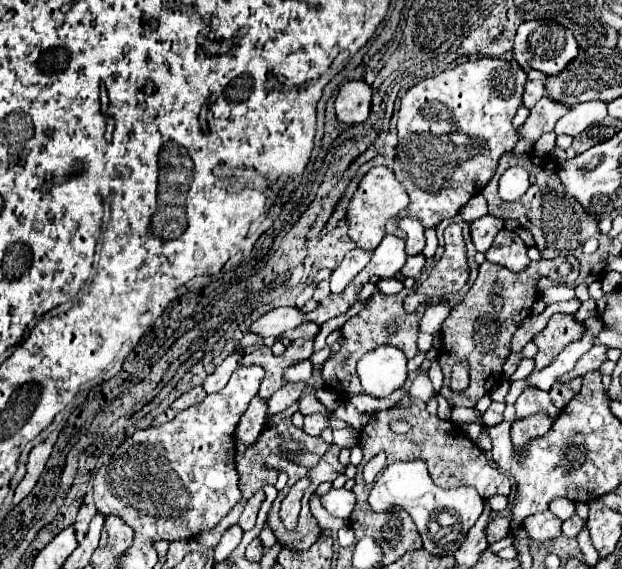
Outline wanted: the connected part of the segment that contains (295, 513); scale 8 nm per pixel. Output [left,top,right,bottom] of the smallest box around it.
[279,478,309,528]

